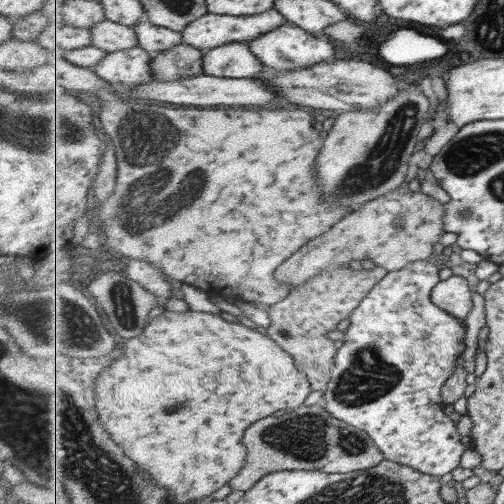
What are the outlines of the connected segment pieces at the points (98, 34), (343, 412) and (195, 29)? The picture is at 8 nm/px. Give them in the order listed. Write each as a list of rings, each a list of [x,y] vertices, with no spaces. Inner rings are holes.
[[[105,19],[91,29],[93,46],[110,53],[139,46],[137,32],[133,27]]]
[[[428,259],[421,261],[413,261],[409,263],[407,267],[401,270],[389,271],[389,274],[373,287],[373,290],[369,295],[365,296],[363,301],[359,303],[359,306],[353,311],[353,314],[349,318],[350,325],[344,332],[343,344],[338,349],[337,356],[335,356],[335,367],[332,370],[332,379],[330,380],[328,387],[324,391],[322,403],[332,416],[343,420],[352,426],[365,430],[373,441],[376,442],[376,446],[384,453],[384,457],[387,460],[397,461],[399,464],[406,464],[411,468],[415,468],[423,472],[424,474],[431,476],[443,476],[444,474],[453,473],[460,467],[461,457],[464,456],[466,450],[473,449],[474,443],[472,440],[467,446],[463,446],[461,442],[461,434],[457,432],[457,426],[455,422],[443,412],[445,406],[443,390],[445,381],[453,375],[455,367],[457,367],[457,359],[459,355],[464,352],[465,348],[465,331],[466,326],[461,318],[445,312],[443,308],[439,308],[432,300],[433,289],[439,284],[439,268],[435,264],[431,264]]]
[[[274,9],[265,11],[261,14],[243,16],[207,13],[189,23],[181,33],[183,34],[183,43],[193,45],[195,48],[199,48],[202,51],[208,51],[211,48],[217,48],[217,46],[232,42],[249,44],[249,42],[257,39],[257,37],[266,35],[273,31],[273,29],[279,28],[285,21],[287,21],[285,16]]]

